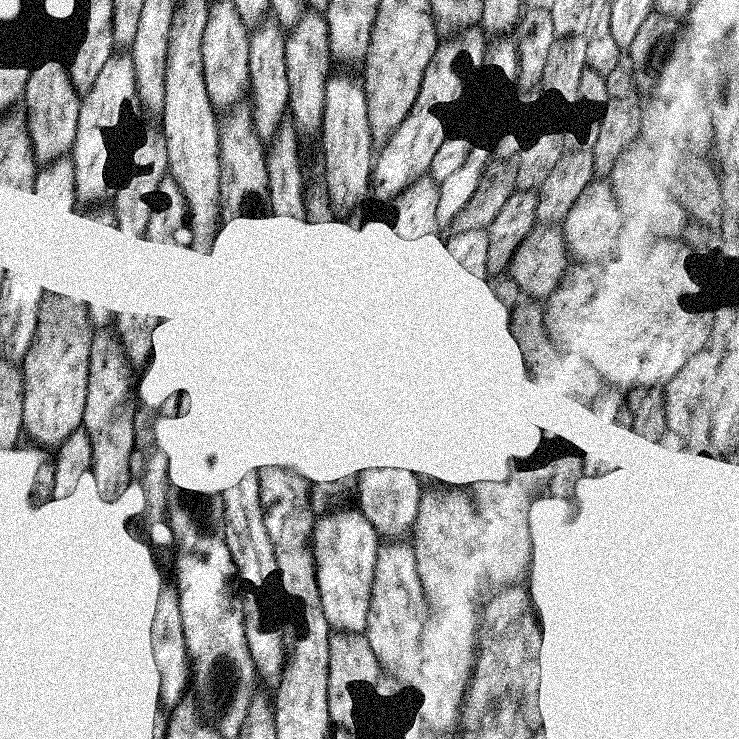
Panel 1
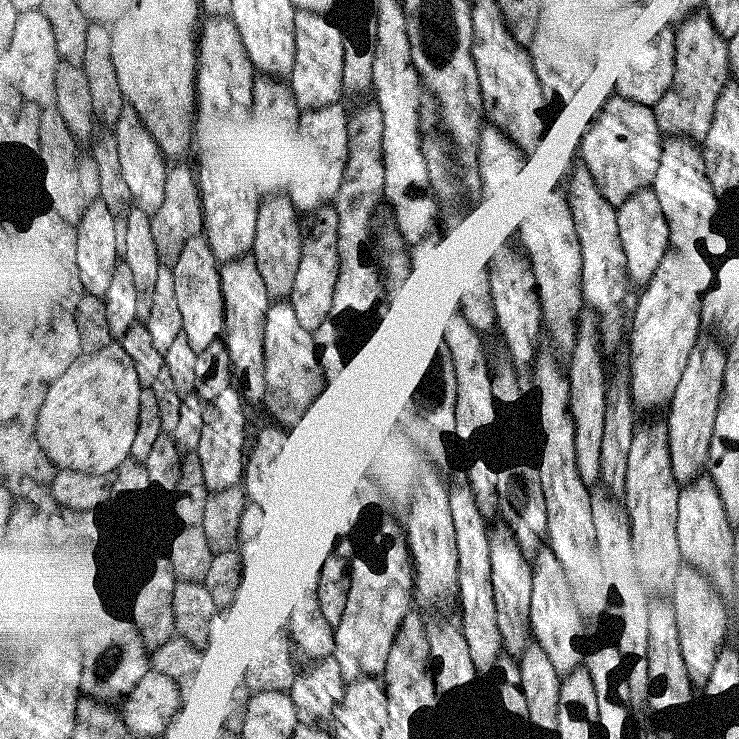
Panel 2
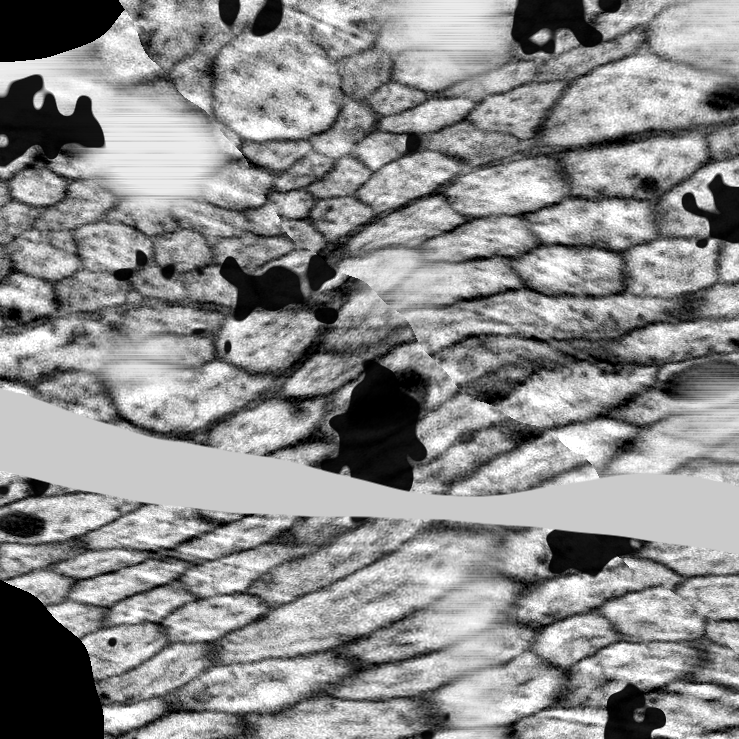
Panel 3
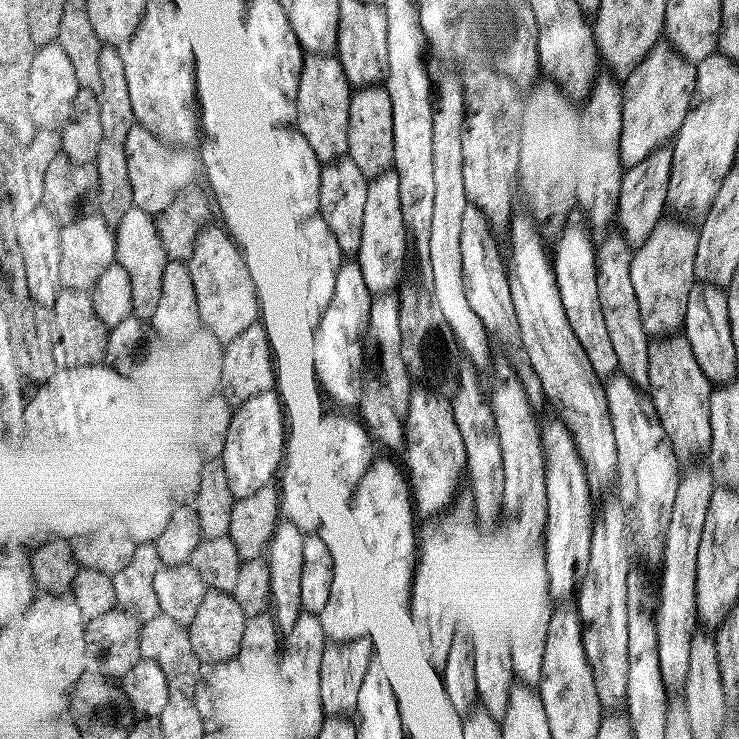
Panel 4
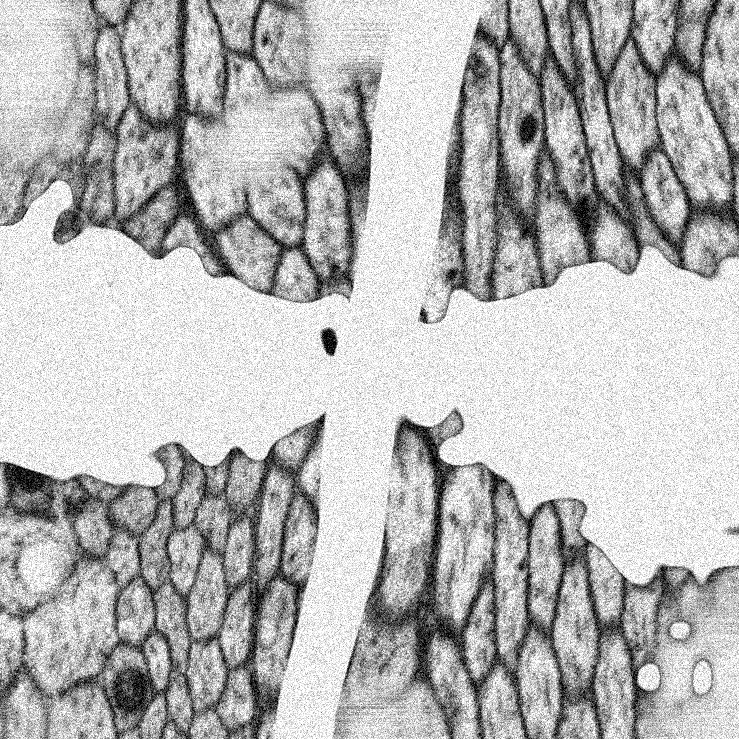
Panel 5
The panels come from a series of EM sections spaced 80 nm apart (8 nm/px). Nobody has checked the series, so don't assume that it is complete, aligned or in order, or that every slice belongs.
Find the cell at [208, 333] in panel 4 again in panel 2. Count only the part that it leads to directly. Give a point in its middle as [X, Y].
[185, 365]

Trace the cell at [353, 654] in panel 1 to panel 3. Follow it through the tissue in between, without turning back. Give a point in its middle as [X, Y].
[669, 270]

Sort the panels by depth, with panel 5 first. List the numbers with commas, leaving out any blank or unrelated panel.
5, 4, 3, 2, 1

